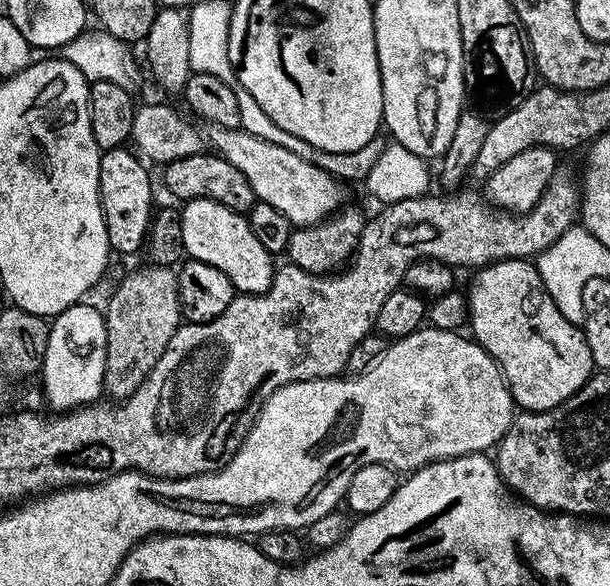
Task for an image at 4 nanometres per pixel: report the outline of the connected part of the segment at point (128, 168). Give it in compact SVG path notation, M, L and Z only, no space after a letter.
M120 146L111 151L102 151L100 201L111 252L134 255L138 250L143 250L156 202L154 203L154 187L150 184L149 173L146 172L147 164L133 150L126 150L125 146Z

